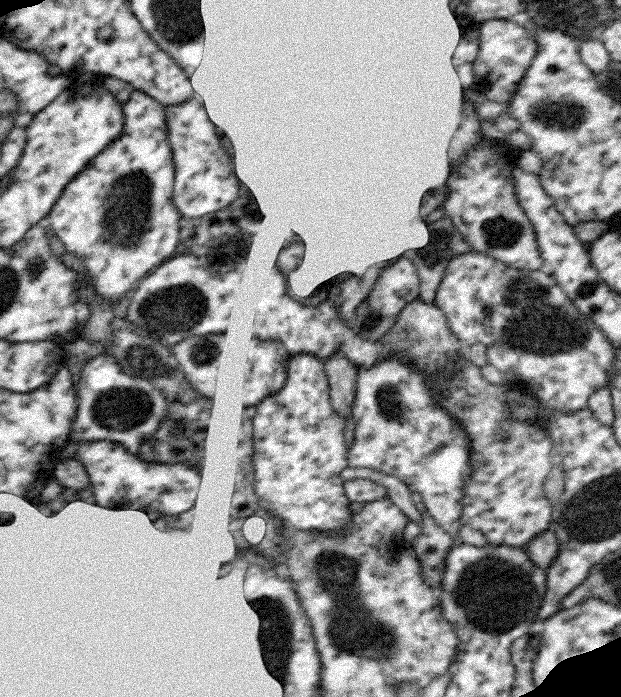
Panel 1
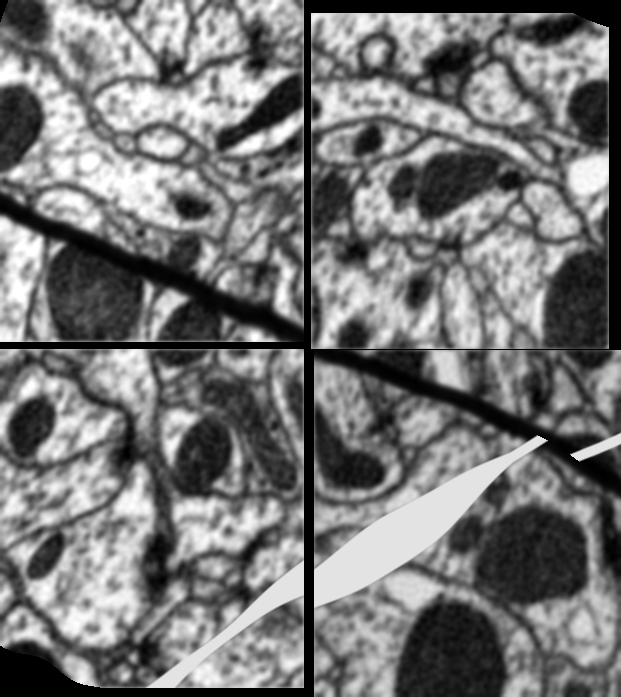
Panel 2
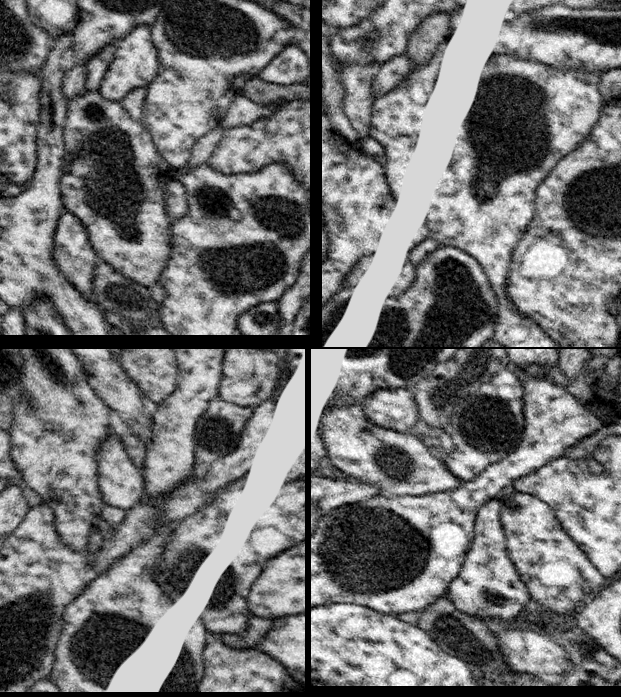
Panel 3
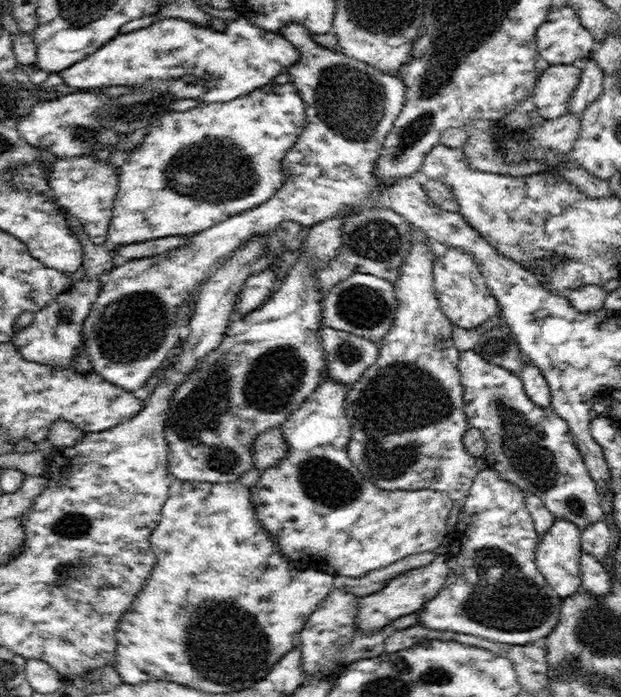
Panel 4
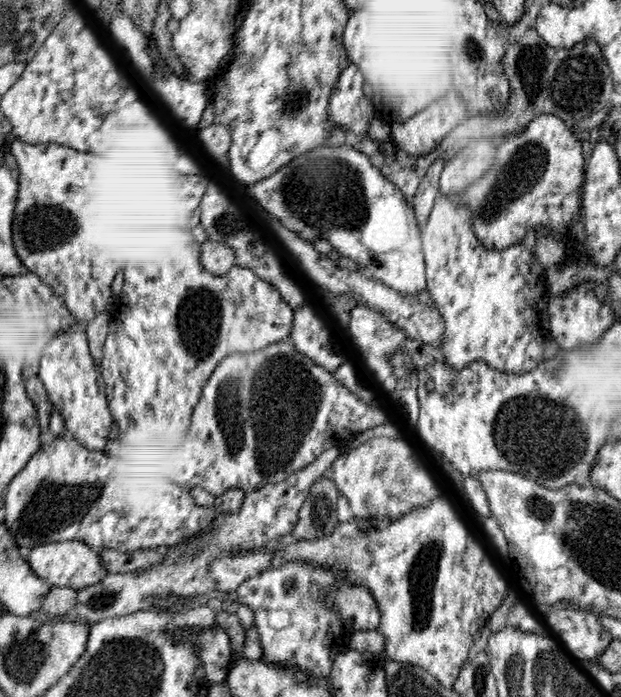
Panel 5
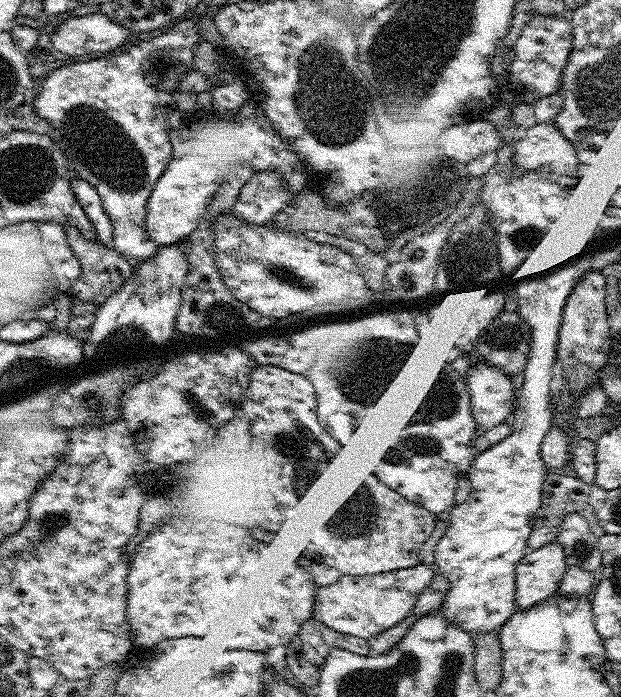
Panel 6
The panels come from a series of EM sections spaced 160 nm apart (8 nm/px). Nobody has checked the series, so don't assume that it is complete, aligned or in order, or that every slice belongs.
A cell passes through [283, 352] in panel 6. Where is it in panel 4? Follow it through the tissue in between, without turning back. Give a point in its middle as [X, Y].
[349, 355]

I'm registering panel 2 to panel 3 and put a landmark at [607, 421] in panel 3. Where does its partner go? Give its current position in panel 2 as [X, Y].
[173, 588]

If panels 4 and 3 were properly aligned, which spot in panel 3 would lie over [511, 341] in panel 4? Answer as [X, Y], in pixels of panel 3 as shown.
[97, 287]

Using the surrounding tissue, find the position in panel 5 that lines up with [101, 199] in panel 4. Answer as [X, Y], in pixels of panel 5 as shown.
[468, 179]

